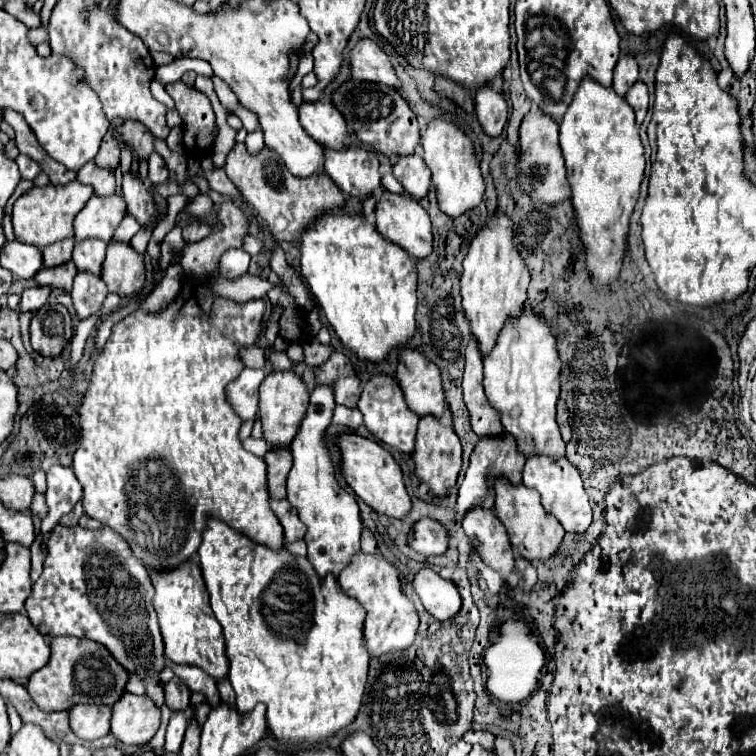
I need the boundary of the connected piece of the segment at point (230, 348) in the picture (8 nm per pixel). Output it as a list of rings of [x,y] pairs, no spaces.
[[[181,279],[181,289],[177,297],[167,305],[167,309],[149,313],[149,311],[135,311],[129,317],[125,317],[121,323],[117,323],[111,331],[111,337],[107,339],[103,351],[99,353],[89,389],[83,395],[83,403],[79,409],[79,423],[81,423],[81,443],[73,457],[73,469],[75,475],[83,487],[83,507],[85,513],[103,525],[113,527],[123,539],[129,541],[133,553],[149,567],[149,569],[171,569],[189,557],[195,555],[199,543],[201,543],[201,531],[205,529],[205,517],[213,515],[229,525],[233,529],[243,531],[249,539],[255,539],[259,543],[265,543],[269,547],[279,547],[283,543],[283,527],[275,513],[269,507],[269,493],[267,493],[267,467],[265,461],[255,457],[253,453],[245,451],[239,441],[239,427],[241,419],[233,411],[233,407],[227,401],[225,387],[245,369],[245,363],[239,357],[239,345],[255,345],[259,341],[259,333],[263,327],[265,317],[265,301],[263,299],[251,299],[247,303],[235,303],[231,299],[225,299],[211,291],[209,279]]]

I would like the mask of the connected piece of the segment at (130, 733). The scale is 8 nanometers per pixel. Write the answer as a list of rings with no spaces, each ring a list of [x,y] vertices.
[[[125,693],[113,705],[111,733],[125,745],[147,745],[161,725],[161,709],[147,695]]]

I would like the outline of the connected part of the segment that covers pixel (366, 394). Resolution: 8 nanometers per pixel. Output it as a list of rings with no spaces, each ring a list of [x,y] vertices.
[[[377,373],[373,375],[361,393],[359,405],[357,409],[363,413],[365,417],[365,427],[385,445],[389,445],[391,449],[399,451],[399,453],[413,453],[415,449],[415,433],[417,433],[417,423],[419,417],[415,411],[411,411],[405,403],[405,395],[401,393],[399,383],[385,373]]]

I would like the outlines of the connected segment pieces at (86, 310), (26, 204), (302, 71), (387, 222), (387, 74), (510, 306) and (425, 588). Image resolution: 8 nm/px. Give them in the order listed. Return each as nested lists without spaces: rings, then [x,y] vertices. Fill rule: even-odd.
[[[79,271],[75,275],[71,297],[73,297],[73,305],[77,309],[79,319],[85,319],[91,313],[99,311],[99,307],[103,305],[105,297],[107,297],[107,287],[99,275]]]
[[[73,181],[67,185],[47,185],[47,187],[33,187],[27,193],[23,193],[13,207],[13,227],[17,241],[35,245],[35,247],[47,247],[55,241],[73,237],[73,219],[75,215],[85,207],[85,203],[91,199],[93,187]]]
[[[301,51],[299,53],[299,65],[296,75],[291,81],[289,86],[289,93],[292,94],[293,90],[302,82],[302,79],[307,73],[311,73],[314,68],[314,58],[311,51]]]
[[[383,191],[377,209],[375,209],[375,217],[377,217],[377,231],[391,243],[397,243],[399,247],[403,247],[413,259],[425,259],[431,249],[433,249],[433,235],[431,235],[431,221],[427,211],[407,193],[389,193]]]
[[[371,39],[359,41],[351,51],[351,73],[357,81],[381,83],[393,89],[401,89],[401,81],[395,75],[389,57]]]
[[[493,213],[469,245],[469,253],[463,259],[461,273],[461,295],[465,317],[471,323],[473,337],[479,341],[483,355],[487,355],[497,341],[501,327],[507,317],[521,313],[527,299],[529,269],[521,257],[517,245],[513,243],[513,221],[503,213]]]
[[[425,567],[415,575],[413,587],[417,595],[421,597],[423,607],[437,617],[439,621],[445,621],[459,613],[461,609],[461,595],[457,591],[457,585],[449,579],[443,579],[437,571]]]

